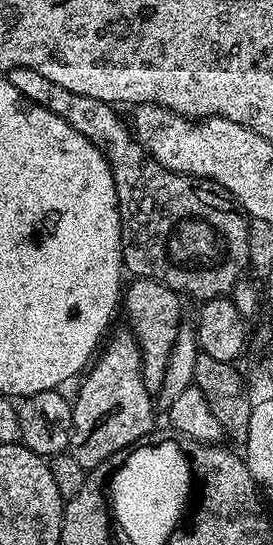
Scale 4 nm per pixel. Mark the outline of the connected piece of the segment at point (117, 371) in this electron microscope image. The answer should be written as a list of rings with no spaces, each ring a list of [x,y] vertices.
[[[127,331],[109,341],[82,378],[83,386],[73,397],[71,407],[73,427],[69,452],[88,471],[114,453],[123,453],[142,442],[146,438],[143,436],[154,427],[157,415],[152,390],[143,376],[143,354],[138,341]]]

